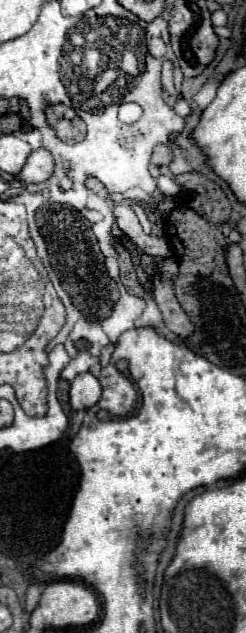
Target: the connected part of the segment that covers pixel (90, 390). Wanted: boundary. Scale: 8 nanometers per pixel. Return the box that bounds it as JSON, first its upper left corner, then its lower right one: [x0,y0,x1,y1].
[69,372,101,410]

